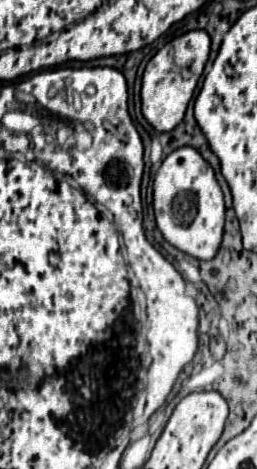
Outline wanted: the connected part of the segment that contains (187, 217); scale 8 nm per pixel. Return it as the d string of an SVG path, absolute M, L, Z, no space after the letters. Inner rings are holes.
M179 147L163 159L153 181L153 209L157 227L167 243L197 259L215 257L223 237L225 203L213 167L195 147Z

